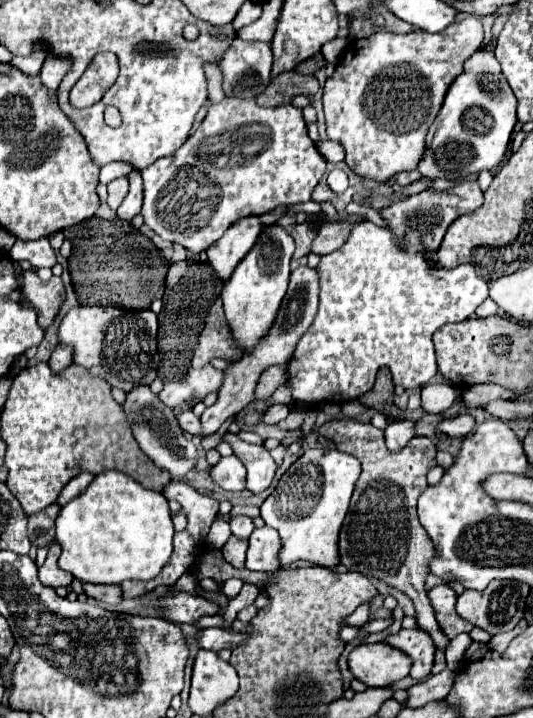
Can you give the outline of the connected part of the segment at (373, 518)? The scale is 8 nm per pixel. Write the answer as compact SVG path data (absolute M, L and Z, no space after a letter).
M329 420L317 432L319 436L331 440L337 450L347 452L361 462L361 476L339 538L341 564L351 572L379 578L389 586L403 590L415 604L417 626L431 634L437 648L445 650L449 638L439 630L431 602L423 588L429 574L427 564L433 558L433 542L417 518L417 498L427 488L425 474L437 464L435 444L427 436L415 436L399 452L389 452L379 428L371 422L355 420Z

